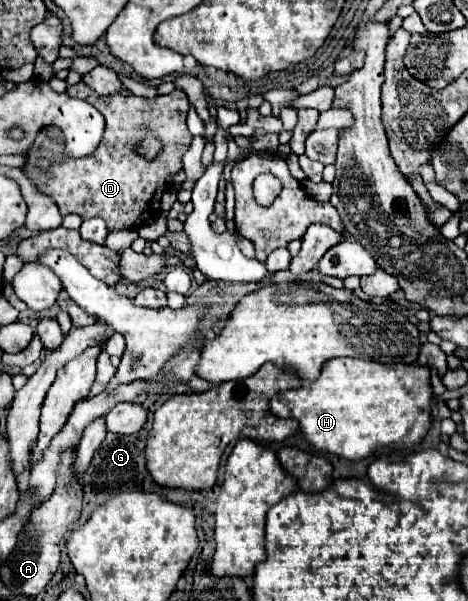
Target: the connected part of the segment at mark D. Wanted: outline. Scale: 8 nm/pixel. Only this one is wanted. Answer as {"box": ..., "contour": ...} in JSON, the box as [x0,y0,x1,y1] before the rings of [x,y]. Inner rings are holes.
{"box":[25,81,193,231],"contour":[[[83,81],[69,86],[66,93],[91,103],[104,116],[105,135],[101,139],[101,147],[97,147],[97,151],[85,159],[61,159],[61,129],[55,125],[43,127],[37,133],[33,147],[25,153],[25,175],[43,195],[51,197],[57,203],[61,215],[77,213],[81,219],[101,217],[111,231],[131,229],[137,227],[137,223],[155,217],[159,213],[161,195],[167,189],[167,177],[181,169],[181,155],[189,149],[193,137],[185,125],[189,109],[187,95],[181,89],[175,89],[173,93],[157,99],[145,99],[137,95],[97,95]],[[139,127],[153,127],[153,131],[157,131],[157,137],[163,141],[161,157],[147,161],[131,149],[133,141],[139,139]],[[39,157],[49,157],[51,161],[55,161],[53,169],[39,171],[35,167],[35,161]]]}

